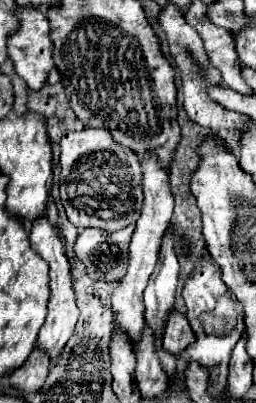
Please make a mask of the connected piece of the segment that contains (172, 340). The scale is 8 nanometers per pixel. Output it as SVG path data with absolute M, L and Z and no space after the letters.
M178 310L170 312L166 320L166 330L164 330L164 348L178 356L194 340L196 340L196 334L192 332L186 316Z

